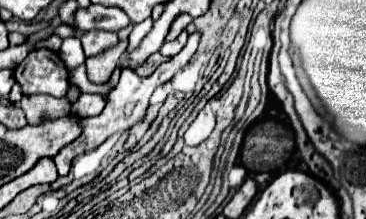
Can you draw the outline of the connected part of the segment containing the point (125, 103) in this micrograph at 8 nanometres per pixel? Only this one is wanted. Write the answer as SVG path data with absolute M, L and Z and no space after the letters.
M194 31L194 33L188 37L188 43L184 45L184 49L182 49L178 55L174 55L170 61L162 63L162 65L160 65L152 75L148 75L148 77L140 77L140 75L136 75L136 71L132 71L130 67L126 67L126 69L122 71L122 75L120 75L120 83L116 85L116 89L112 89L112 91L108 93L108 103L106 103L104 111L102 111L100 115L96 115L96 117L80 117L80 127L82 127L80 137L74 139L72 143L64 145L64 147L58 151L58 155L54 157L54 163L56 163L56 167L58 167L58 173L60 173L60 175L66 175L68 169L70 169L70 163L72 163L72 159L74 159L76 155L86 153L86 151L90 151L90 149L96 149L100 143L104 143L104 141L106 141L108 137L112 137L114 133L124 133L124 131L128 131L130 127L134 127L136 123L140 123L140 121L146 117L152 91L154 91L156 87L168 83L184 65L188 65L188 61L194 57L194 53L196 53L196 49L198 49L198 43L200 43L200 31Z

